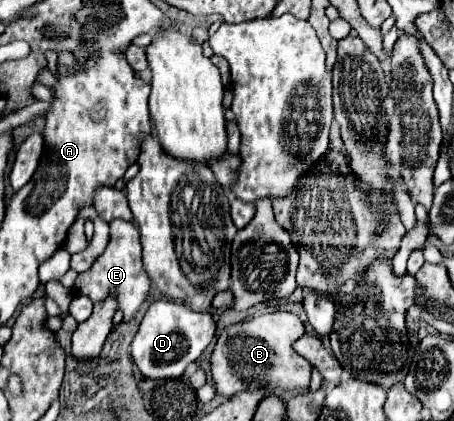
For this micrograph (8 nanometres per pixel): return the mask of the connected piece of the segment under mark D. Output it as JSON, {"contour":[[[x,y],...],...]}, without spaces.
{"contour":[[[157,300],[149,306],[139,332],[131,342],[131,356],[143,376],[161,380],[161,378],[179,378],[185,368],[195,362],[209,342],[217,334],[217,322],[209,312],[193,312],[181,302]]]}

